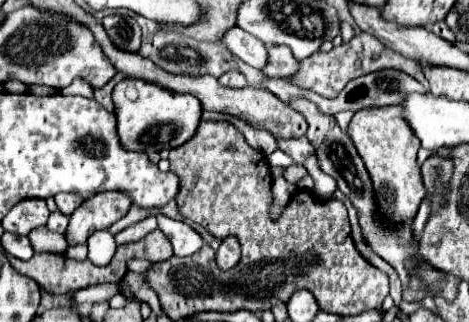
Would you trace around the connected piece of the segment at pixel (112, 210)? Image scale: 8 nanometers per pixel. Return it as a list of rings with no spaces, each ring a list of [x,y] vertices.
[[[101,192],[87,198],[81,208],[69,220],[69,244],[85,244],[95,230],[105,230],[113,222],[121,220],[131,208],[131,200],[125,192]]]

